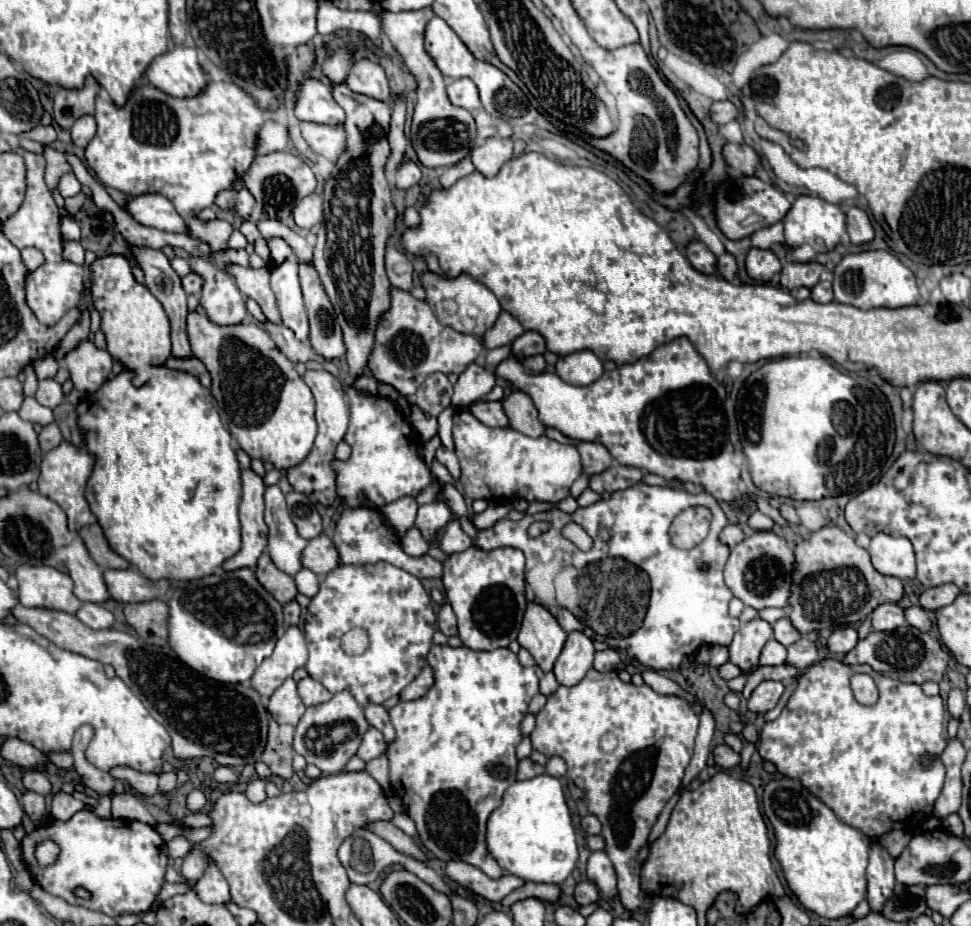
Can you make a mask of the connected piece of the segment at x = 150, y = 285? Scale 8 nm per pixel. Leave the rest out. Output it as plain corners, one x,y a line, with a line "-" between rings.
130,246
136,260
140,262
144,274
146,274
146,288
162,302
166,314
170,316
170,322
172,322
172,356
174,358
190,358
190,344
188,344
188,336
186,336
186,314
188,314
188,308
186,308
186,292
180,284
180,276
172,270
170,266
170,260
164,256
162,250
152,250
152,248
138,248
138,246

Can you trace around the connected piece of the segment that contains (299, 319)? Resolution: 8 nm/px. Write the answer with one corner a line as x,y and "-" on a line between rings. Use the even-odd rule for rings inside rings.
288,258
276,266
270,274
270,286
276,294
284,326
288,326
302,344
308,344
308,318
300,292
298,260

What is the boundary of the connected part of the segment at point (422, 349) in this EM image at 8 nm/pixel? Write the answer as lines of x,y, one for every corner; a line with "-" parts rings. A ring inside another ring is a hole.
390,288
390,308
378,320
374,334
374,352
370,354
370,376
394,386
402,396
412,396
426,376
434,372
460,374
484,352
480,338
456,332
438,322
432,308
416,300
410,292

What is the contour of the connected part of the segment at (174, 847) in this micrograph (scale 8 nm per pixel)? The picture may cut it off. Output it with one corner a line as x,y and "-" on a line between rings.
178,836
178,838
170,840
170,842
166,844
166,848
168,848
168,854
170,854
172,858
182,858
182,856
190,850
190,842
188,842
186,838

